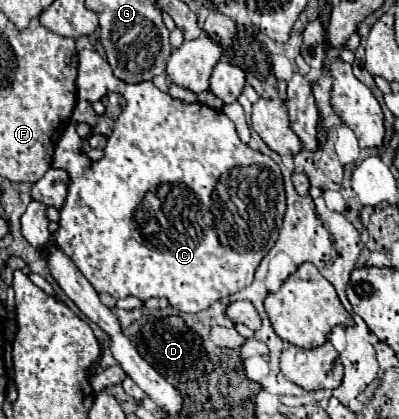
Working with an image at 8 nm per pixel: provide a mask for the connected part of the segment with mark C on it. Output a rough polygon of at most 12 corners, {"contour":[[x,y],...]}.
{"contour":[[79,51],[121,93],[105,155],[69,123],[55,245],[99,295],[199,313],[285,215],[235,125]]}

